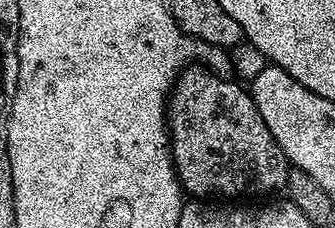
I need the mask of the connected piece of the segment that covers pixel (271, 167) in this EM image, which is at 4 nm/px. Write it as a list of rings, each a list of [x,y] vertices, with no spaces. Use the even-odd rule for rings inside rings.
[[[191,65],[180,71],[178,79],[175,80],[174,87],[171,88],[169,102],[167,105],[167,129],[171,137],[171,159],[175,163],[175,176],[179,179],[179,185],[184,192],[191,197],[207,197],[203,195],[267,195],[270,191],[286,188],[287,173],[289,164],[285,153],[281,153],[281,145],[273,141],[273,133],[269,133],[269,125],[265,125],[265,120],[261,113],[257,113],[257,105],[253,101],[250,90],[246,86],[240,85],[234,78],[222,79],[219,75],[214,75],[211,69],[203,65]]]

